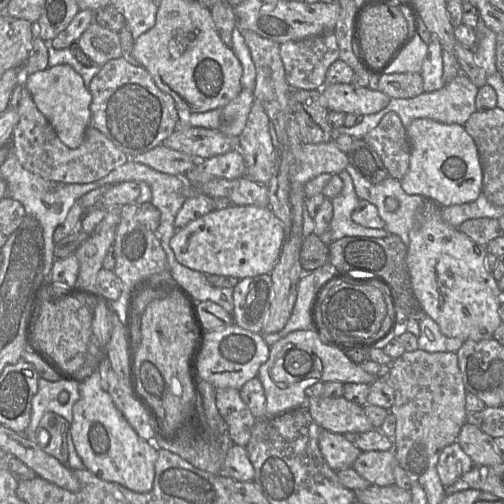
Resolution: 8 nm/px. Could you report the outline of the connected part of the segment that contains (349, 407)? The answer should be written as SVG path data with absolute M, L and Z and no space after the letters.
M341 396L308 398L304 405L314 421L322 428L334 433L368 432L374 428L365 414L363 406Z

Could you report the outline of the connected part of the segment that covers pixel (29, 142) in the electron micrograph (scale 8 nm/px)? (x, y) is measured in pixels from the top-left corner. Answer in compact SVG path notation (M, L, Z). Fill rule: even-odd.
M23 87L17 105L19 121L13 130L11 147L21 166L45 179L66 184L86 184L108 175L129 161L128 156L102 132L89 126L83 142L75 149L67 147L58 137L50 122L38 110L30 92Z

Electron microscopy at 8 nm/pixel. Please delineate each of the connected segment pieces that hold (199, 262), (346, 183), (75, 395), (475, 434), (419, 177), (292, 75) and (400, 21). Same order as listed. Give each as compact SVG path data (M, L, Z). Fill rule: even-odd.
M233 205L212 210L182 228L170 239L177 261L206 275L231 276L237 279L270 274L285 242L282 222L269 207Z
M346 169L338 175L343 181L343 188L341 193L332 199L333 218L330 223L332 241L346 236L386 237L389 232L384 228L368 228L352 220L352 213L358 205L359 198L353 180Z
M41 377L38 379L38 391L32 398L30 423L24 435L33 434L41 418L47 412L54 412L69 422L73 421L73 406L80 398L80 382L60 379L50 382ZM61 391L67 391L69 399L66 403L58 400Z
M463 424L457 442L474 465L492 466L503 462L496 450L494 438L473 424Z
M419 118L413 120L406 131L411 155L408 171L400 183L407 194L422 195L442 207L474 202L479 197L482 168L477 147L464 126Z
M334 32L280 44L279 54L291 89L316 90L325 85L330 65L339 59Z
M395 5L367 9L360 22L361 45L368 63L382 68L397 48L413 33L415 22L405 7L405 14Z

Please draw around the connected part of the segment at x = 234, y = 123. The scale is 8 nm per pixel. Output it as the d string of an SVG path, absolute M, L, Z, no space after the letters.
M242 89L236 98L222 108L218 130L226 136L239 137L246 125L254 99L253 91Z

